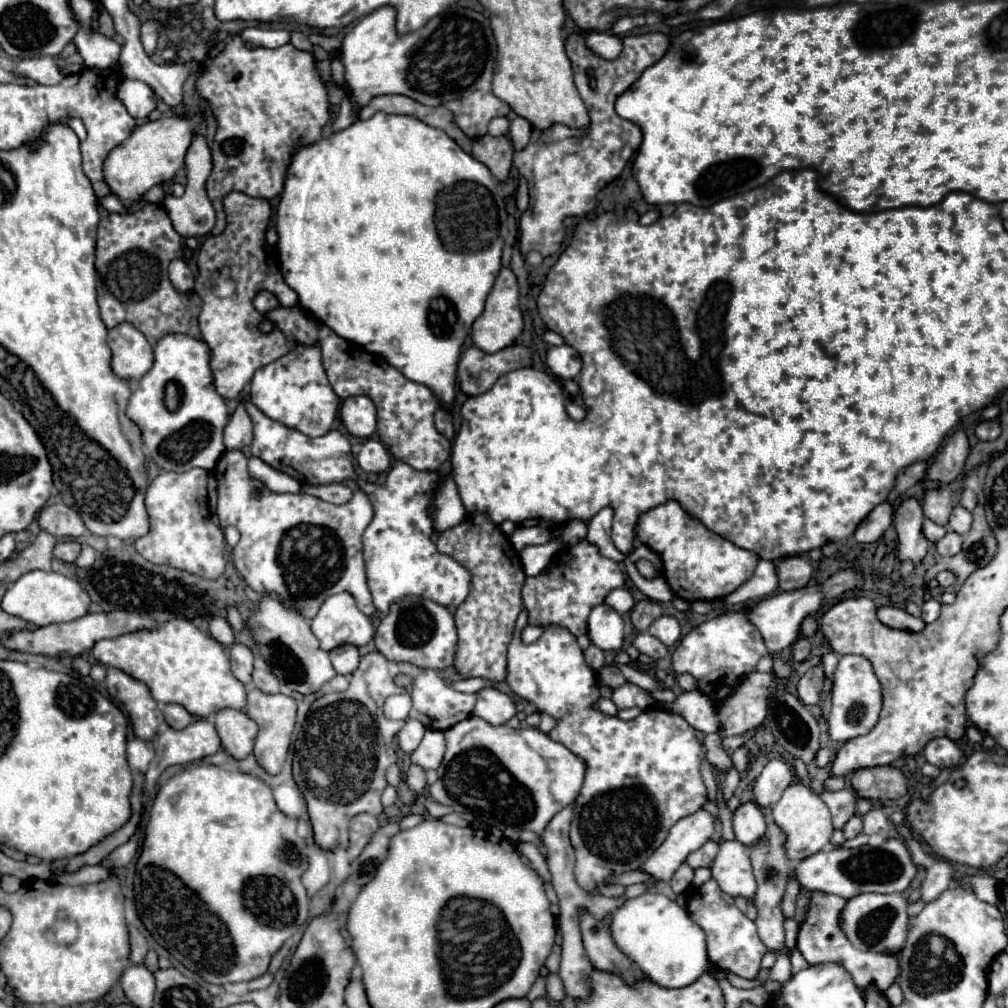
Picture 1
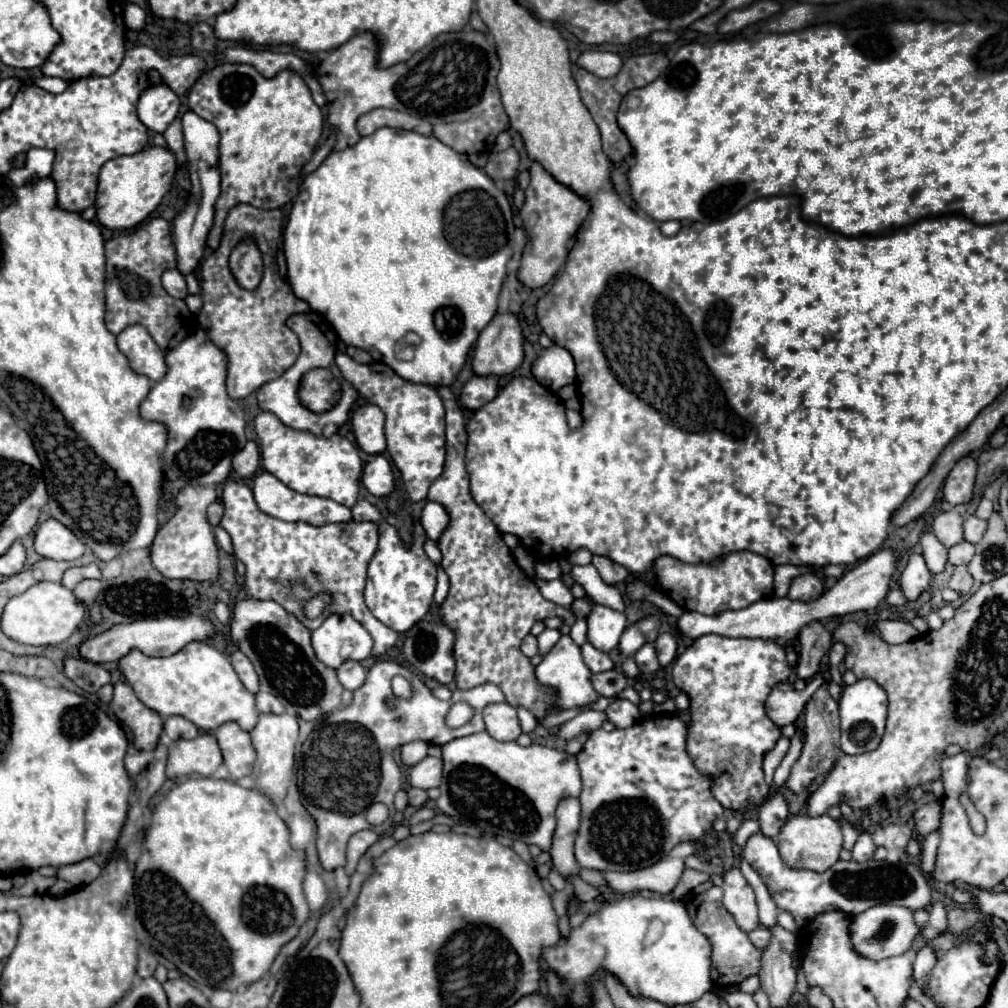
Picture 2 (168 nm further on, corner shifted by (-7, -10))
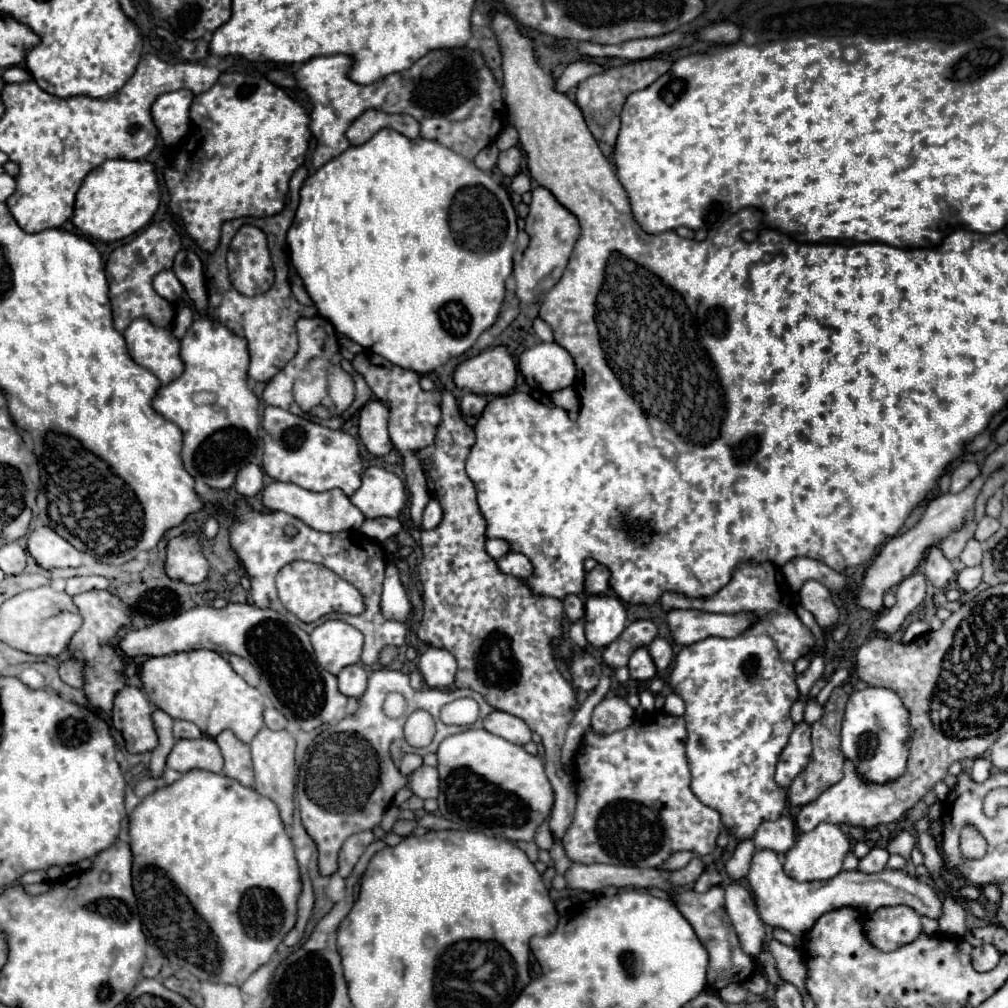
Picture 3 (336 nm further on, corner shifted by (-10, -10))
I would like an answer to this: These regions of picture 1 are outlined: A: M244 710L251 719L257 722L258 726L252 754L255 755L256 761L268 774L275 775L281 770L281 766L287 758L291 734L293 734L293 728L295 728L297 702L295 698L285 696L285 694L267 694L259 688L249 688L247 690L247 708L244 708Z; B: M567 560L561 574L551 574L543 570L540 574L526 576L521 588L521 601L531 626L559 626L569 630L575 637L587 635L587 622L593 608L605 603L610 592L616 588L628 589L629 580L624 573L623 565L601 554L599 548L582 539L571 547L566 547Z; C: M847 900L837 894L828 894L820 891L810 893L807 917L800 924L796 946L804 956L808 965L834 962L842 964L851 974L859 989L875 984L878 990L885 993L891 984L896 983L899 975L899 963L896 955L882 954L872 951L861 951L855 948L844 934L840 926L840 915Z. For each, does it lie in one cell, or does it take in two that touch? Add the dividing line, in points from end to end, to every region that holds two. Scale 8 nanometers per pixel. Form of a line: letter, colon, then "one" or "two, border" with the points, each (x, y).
A: one
B: one
C: one

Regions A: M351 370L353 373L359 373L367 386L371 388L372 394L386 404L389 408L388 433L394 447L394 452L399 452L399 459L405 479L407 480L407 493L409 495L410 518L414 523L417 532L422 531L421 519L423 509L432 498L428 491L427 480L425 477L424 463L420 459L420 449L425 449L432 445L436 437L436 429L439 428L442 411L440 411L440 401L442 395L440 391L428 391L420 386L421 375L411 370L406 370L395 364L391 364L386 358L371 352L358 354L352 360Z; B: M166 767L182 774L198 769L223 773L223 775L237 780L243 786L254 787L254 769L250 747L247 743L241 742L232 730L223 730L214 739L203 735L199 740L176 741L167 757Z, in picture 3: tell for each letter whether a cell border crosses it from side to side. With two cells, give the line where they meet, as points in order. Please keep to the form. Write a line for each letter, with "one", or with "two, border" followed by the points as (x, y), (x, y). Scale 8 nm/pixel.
A: one
B: two, border (214, 739), (223, 759), (222, 772)

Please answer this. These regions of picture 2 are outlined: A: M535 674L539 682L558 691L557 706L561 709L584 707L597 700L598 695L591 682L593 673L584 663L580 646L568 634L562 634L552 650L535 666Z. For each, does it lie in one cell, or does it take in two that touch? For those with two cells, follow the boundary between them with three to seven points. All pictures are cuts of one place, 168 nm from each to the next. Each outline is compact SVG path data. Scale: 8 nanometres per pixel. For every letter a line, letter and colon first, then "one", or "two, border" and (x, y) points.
A: one

